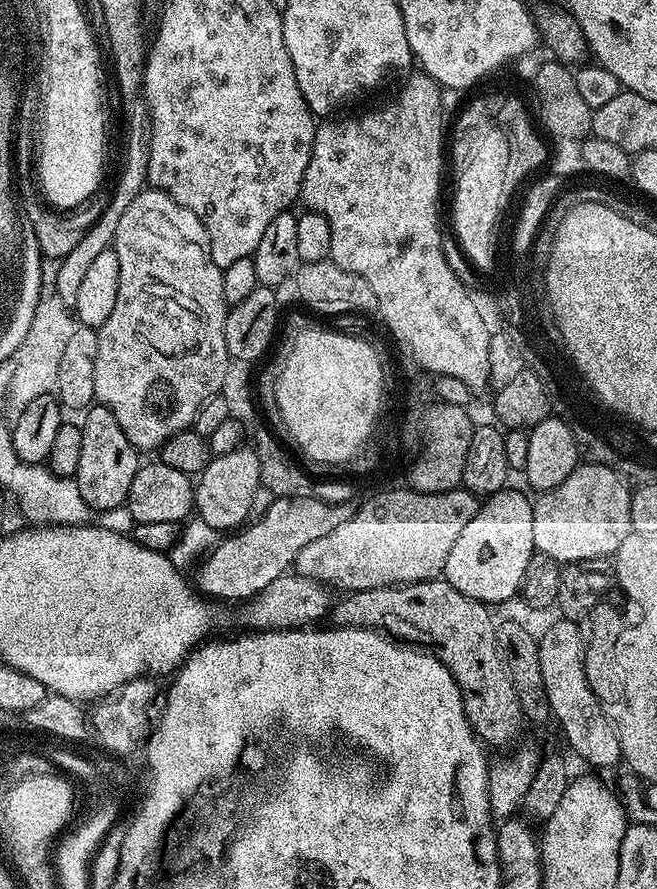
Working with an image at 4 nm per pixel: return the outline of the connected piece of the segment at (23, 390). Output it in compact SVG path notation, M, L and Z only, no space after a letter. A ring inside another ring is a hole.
M55 290L49 292L49 296L48 293L41 295L38 306L34 310L34 316L28 324L28 329L34 330L32 334L27 334L27 336L34 336L34 342L32 342L34 346L32 346L32 358L26 360L26 364L15 371L10 404L16 410L29 404L36 396L51 393L55 389L58 361L61 358L62 349L70 338L70 334L74 334L78 326L69 301L63 300L60 293Z

